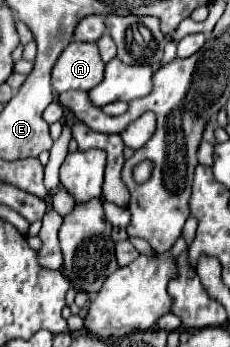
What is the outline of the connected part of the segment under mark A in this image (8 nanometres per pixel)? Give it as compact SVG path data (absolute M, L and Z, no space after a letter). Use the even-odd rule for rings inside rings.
M70 42L60 54L52 70L52 88L62 94L66 90L90 92L104 78L104 62L96 44Z

